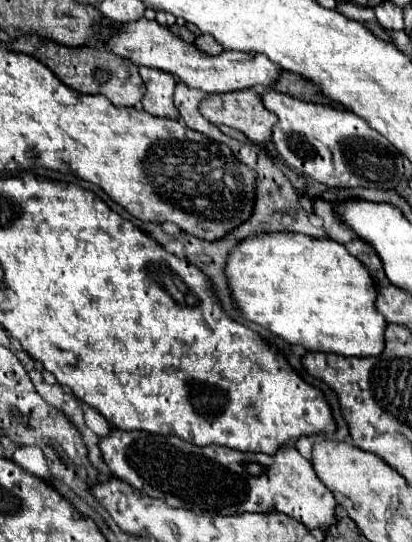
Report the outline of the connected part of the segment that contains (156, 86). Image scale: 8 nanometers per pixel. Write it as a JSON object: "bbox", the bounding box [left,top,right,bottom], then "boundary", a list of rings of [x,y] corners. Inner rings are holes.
{"bbox":[139,67,179,119],"boundary":[[[139,67],[139,73],[147,85],[145,97],[141,101],[143,109],[151,115],[179,119],[179,111],[173,105],[173,93],[175,93],[175,85],[177,85],[175,77],[165,71],[151,69],[151,67]]]}

